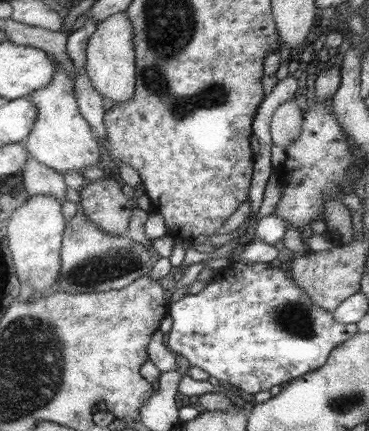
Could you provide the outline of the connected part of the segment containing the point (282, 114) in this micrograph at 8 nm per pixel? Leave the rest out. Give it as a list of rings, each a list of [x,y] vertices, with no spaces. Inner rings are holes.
[[[296,96],[282,103],[271,117],[271,140],[276,147],[286,149],[299,139],[303,114],[296,102]]]

